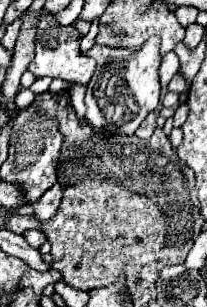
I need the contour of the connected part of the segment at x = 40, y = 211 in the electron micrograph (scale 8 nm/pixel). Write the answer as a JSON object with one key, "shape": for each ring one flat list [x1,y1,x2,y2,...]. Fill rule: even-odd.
{"shape":[[56,183,56,185,52,185,38,201,32,203,34,219,38,219,40,223,50,221,50,219,54,217,54,213,58,211,60,199,62,199,62,189,60,189,60,183]]}

